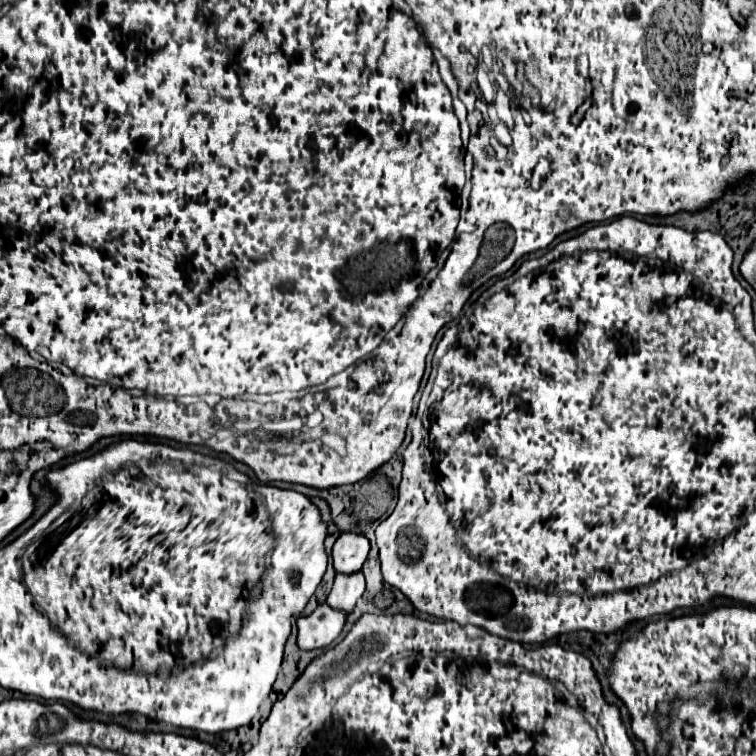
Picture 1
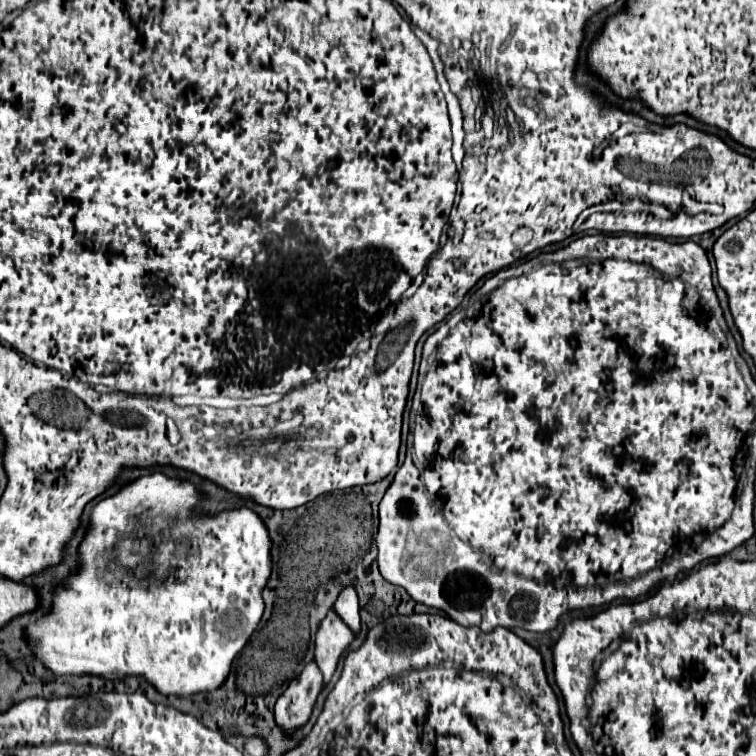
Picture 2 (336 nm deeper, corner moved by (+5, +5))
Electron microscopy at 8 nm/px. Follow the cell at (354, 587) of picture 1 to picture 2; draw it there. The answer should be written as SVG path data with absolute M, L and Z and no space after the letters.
M330 611L326 615L326 619L320 623L320 629L316 633L316 665L322 673L322 685L328 685L340 657L344 655L344 651L348 649L348 645L352 643L354 635L352 631L342 623L342 619Z

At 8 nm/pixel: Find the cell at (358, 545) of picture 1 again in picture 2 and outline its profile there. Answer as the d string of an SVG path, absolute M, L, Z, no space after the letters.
M346 587L336 605L334 605L334 611L340 615L340 619L352 629L354 635L360 633L360 613L358 613L358 597L356 597L356 591L352 587Z

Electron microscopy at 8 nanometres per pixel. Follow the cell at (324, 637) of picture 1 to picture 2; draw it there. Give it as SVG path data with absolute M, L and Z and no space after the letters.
M310 663L300 677L296 677L288 689L278 697L274 705L274 721L286 733L294 733L304 727L312 715L316 697L322 689L322 675L316 663Z

